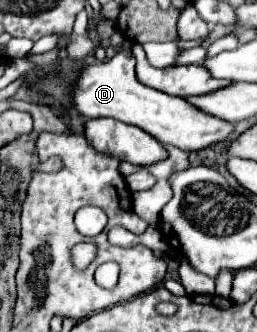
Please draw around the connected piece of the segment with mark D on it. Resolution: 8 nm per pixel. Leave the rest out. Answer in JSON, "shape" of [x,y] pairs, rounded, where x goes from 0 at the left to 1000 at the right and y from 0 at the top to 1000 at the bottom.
{"shape":[[[475,148],[459,166],[405,190],[327,202],[280,286],[296,328],[342,358],[436,352],[475,370],[529,377],[607,413],[630,437],[677,437],[708,455],[778,455],[895,419],[895,407],[911,401],[911,370],[802,346],[708,292],[661,292],[630,274],[553,256],[529,238],[521,190],[521,166],[498,148]]]}

